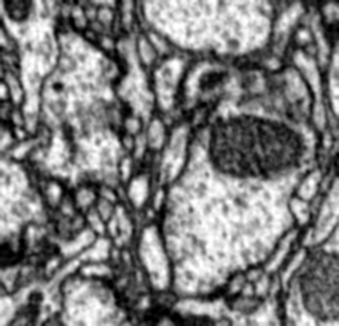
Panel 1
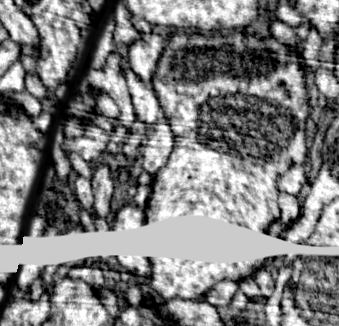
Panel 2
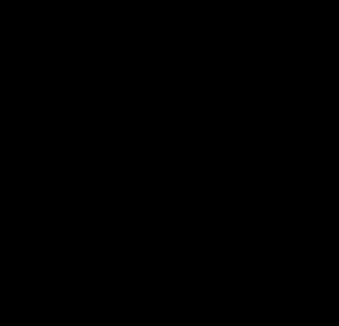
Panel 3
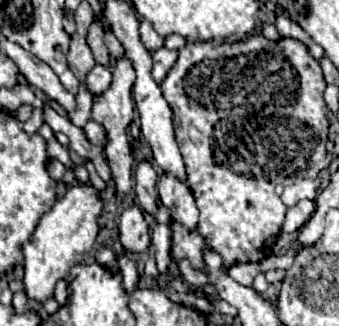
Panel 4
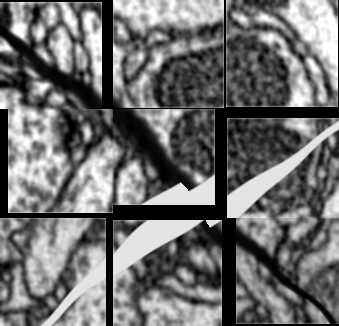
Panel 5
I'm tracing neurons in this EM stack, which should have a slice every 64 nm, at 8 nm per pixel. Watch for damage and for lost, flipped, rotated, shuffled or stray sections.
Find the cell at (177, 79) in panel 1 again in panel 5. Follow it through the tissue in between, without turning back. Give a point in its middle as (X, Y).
(136, 61)

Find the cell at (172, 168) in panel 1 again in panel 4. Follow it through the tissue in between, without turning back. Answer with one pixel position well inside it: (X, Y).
(184, 211)

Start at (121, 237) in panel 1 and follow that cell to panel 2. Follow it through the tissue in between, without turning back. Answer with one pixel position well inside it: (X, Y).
(103, 185)

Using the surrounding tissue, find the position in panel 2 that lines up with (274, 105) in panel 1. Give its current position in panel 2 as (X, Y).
(260, 85)

